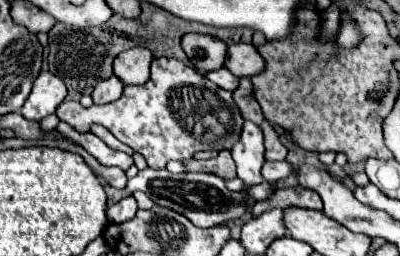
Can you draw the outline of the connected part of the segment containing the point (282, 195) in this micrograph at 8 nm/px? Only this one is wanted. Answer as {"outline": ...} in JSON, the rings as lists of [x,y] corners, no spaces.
{"outline":[[[282,187],[270,199],[256,203],[252,207],[252,217],[258,217],[258,215],[262,215],[264,211],[270,211],[270,209],[284,209],[288,205],[320,211],[322,199],[316,191],[310,191],[310,189],[304,189],[304,187]]]}

